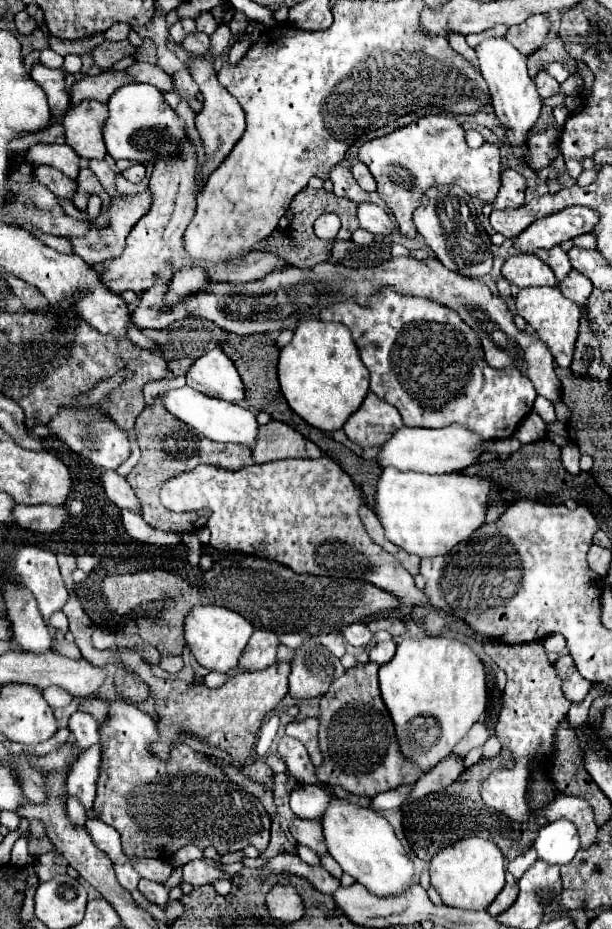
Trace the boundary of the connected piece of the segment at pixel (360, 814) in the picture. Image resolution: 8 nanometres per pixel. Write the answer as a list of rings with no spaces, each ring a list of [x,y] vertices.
[[[334,798],[320,822],[324,828],[324,838],[330,856],[334,856],[342,870],[350,874],[358,884],[366,886],[372,894],[398,894],[412,886],[412,860],[402,848],[388,820],[376,810]]]

